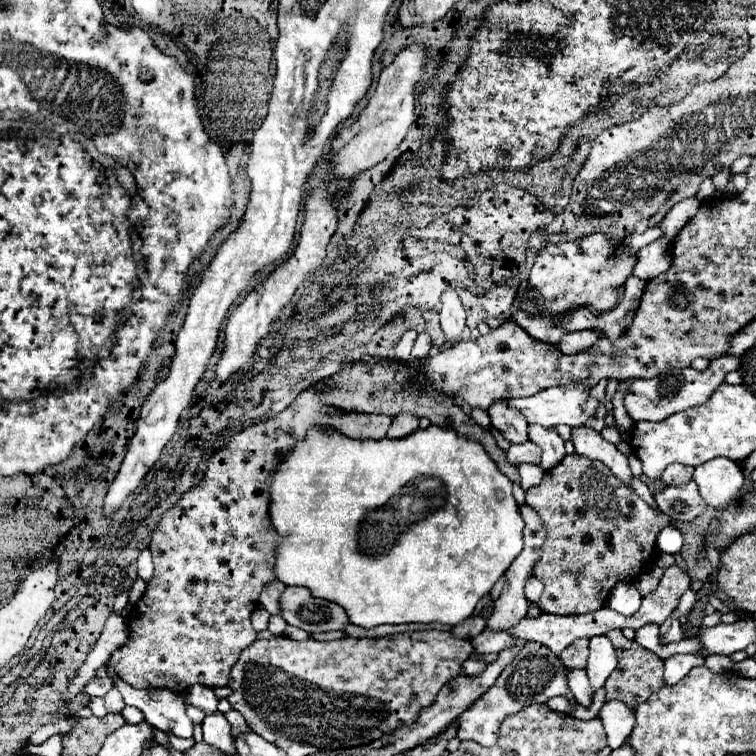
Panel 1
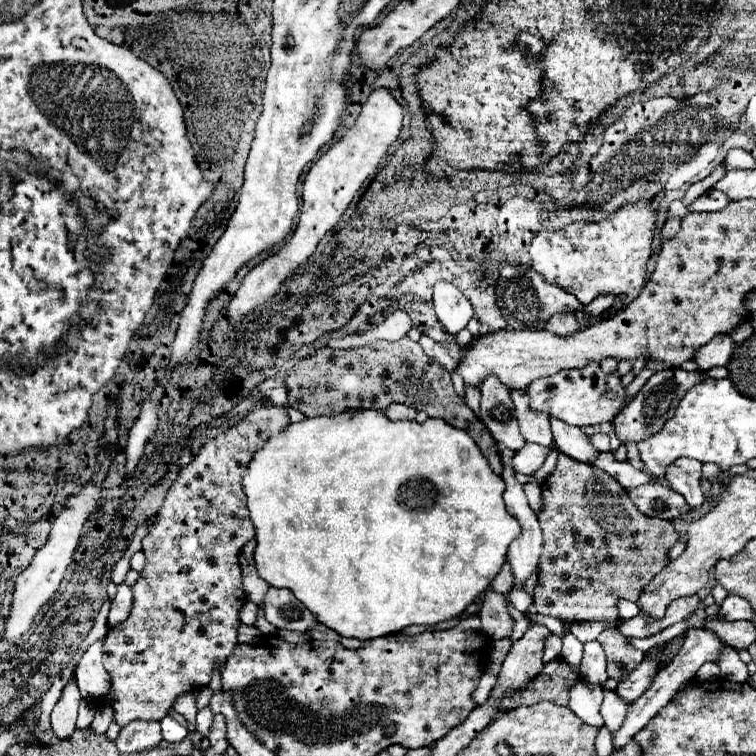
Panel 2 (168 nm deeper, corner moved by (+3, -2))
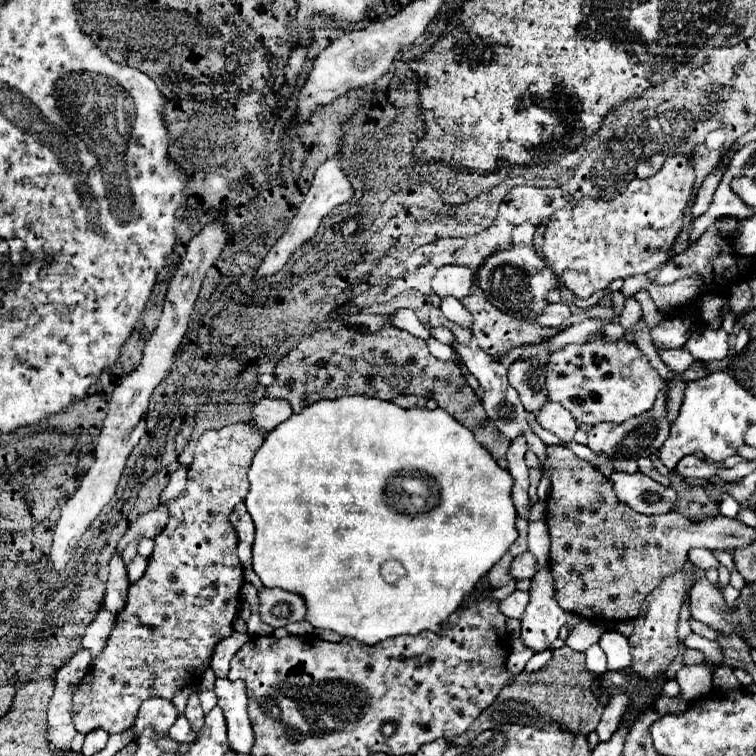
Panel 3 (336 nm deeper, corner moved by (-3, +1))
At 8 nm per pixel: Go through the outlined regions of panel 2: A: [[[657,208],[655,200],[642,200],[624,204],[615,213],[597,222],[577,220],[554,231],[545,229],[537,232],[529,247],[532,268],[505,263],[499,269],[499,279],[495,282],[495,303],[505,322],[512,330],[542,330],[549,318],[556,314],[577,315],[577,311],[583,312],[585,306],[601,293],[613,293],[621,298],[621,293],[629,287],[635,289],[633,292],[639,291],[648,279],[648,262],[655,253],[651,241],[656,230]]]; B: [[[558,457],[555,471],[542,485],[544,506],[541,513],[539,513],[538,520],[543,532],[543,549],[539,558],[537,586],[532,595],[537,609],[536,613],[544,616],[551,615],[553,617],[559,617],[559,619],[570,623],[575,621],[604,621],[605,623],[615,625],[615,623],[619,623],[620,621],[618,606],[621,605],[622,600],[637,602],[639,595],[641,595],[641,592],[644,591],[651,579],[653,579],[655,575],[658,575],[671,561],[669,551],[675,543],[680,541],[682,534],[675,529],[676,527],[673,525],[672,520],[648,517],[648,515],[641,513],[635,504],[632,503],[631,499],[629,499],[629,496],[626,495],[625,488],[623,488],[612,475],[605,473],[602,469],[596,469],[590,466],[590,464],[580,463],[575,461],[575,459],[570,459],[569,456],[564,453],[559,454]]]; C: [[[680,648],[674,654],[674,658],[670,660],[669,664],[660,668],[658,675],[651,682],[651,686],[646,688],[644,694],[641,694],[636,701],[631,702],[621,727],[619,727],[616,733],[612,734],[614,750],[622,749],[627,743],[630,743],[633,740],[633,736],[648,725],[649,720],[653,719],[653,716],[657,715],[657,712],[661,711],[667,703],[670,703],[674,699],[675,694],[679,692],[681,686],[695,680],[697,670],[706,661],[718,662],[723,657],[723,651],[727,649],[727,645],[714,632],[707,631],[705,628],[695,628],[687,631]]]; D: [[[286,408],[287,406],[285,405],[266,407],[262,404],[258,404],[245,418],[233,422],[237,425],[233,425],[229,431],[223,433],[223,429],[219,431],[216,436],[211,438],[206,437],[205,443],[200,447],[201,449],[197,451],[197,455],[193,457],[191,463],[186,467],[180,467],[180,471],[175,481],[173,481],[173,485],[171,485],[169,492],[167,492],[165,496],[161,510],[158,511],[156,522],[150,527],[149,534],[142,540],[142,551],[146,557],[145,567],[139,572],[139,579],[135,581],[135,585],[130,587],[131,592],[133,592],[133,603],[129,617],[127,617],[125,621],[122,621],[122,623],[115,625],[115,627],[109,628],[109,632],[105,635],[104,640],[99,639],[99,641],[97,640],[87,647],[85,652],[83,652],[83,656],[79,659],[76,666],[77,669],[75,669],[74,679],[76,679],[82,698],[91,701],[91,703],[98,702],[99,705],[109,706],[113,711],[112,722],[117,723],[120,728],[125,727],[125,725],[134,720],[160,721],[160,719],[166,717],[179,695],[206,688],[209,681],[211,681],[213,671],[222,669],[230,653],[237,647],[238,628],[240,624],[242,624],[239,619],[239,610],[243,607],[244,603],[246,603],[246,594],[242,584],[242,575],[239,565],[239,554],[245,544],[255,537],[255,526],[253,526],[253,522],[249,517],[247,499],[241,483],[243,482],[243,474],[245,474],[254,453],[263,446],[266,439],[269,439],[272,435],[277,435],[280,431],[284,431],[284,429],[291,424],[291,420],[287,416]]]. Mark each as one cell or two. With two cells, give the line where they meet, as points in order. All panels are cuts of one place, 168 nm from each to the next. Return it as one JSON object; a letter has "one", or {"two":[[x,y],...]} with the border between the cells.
{"A":{"two":[[532,268],[549,282],[564,288],[584,307]]},"B":"one","C":"one","D":{"two":[[104,640],[101,646],[101,664],[108,674],[109,689],[98,702]]}}

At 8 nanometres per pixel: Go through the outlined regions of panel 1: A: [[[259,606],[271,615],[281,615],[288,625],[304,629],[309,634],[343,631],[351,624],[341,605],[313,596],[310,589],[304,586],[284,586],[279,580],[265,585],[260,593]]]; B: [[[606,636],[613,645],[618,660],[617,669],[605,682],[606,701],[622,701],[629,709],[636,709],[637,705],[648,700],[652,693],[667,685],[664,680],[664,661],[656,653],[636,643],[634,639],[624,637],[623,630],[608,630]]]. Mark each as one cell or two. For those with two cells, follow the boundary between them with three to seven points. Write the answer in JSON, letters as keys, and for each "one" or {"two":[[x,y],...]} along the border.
{"A":{"two":[[286,586],[279,598],[281,614]]},"B":"one"}

